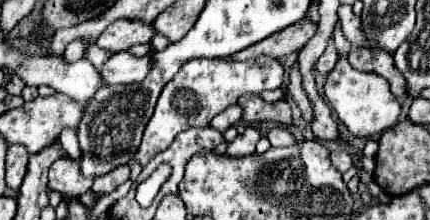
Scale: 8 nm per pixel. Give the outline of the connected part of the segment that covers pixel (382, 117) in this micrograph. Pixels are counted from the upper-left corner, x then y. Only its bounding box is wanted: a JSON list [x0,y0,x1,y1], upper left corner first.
[323,23,401,137]

